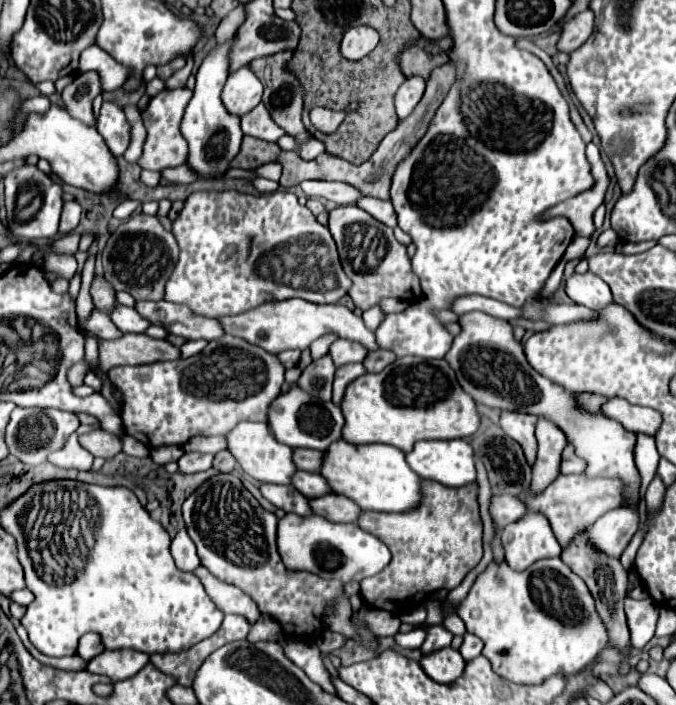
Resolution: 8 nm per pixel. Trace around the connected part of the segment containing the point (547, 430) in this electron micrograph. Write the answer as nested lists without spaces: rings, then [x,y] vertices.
[[[538,419],[536,439],[538,459],[532,467],[532,483],[526,489],[530,495],[542,493],[548,487],[548,483],[552,483],[560,475],[560,457],[562,449],[566,447],[566,435],[548,419]]]

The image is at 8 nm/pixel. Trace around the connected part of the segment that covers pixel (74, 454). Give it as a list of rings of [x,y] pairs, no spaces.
[[[70,435],[70,439],[66,441],[66,445],[60,451],[50,453],[50,463],[54,463],[56,467],[64,467],[64,469],[78,469],[78,471],[86,471],[90,469],[94,457],[80,447],[78,443],[78,435]]]

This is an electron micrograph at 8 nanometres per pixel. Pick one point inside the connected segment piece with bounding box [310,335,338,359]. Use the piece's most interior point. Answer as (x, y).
(320, 347)

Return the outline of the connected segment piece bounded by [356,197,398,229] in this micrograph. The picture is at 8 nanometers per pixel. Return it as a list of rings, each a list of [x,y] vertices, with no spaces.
[[[362,197],[358,203],[356,203],[360,209],[368,211],[374,219],[378,219],[380,223],[388,225],[388,227],[396,227],[398,221],[396,221],[396,211],[392,209],[392,203],[390,201],[380,201],[380,199],[372,199],[372,197]]]

